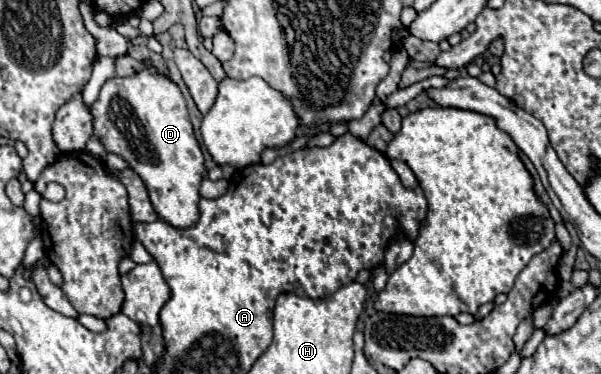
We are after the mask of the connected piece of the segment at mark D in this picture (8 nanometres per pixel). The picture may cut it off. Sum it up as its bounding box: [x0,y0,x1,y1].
[91,64,205,228]

